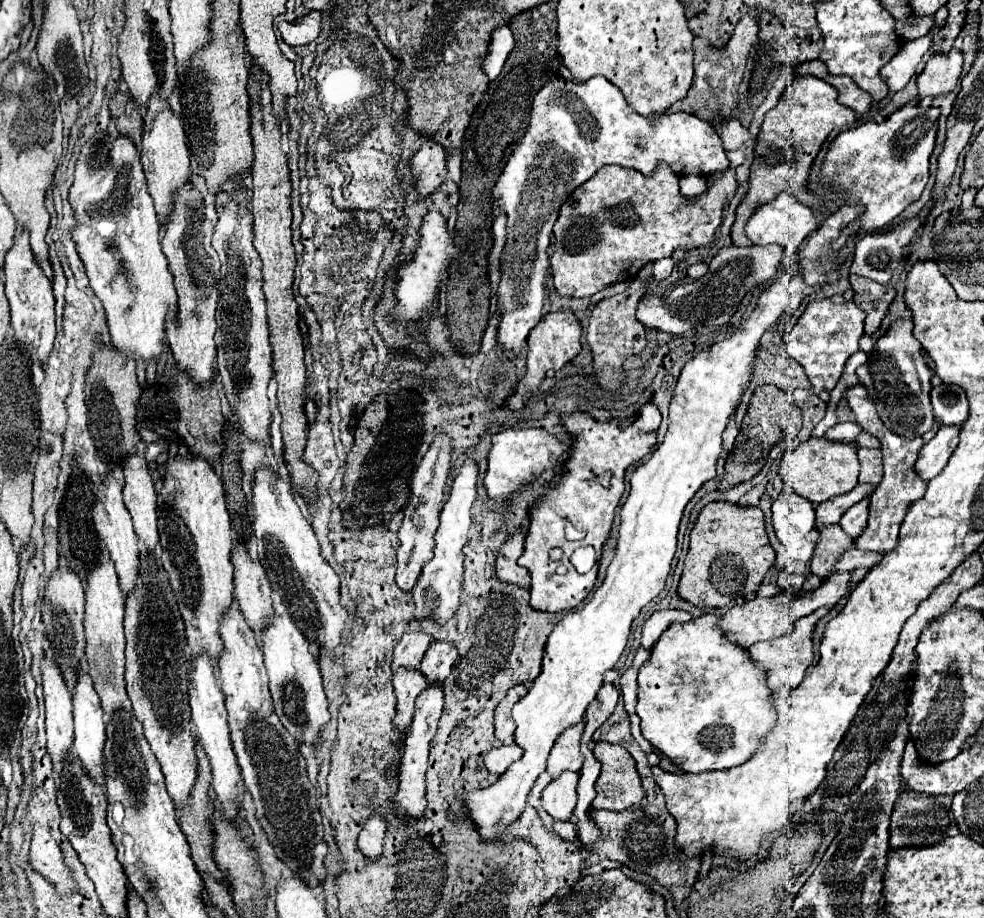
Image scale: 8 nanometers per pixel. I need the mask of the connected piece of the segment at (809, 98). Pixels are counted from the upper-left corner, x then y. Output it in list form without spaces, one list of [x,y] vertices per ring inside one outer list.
[[[811,60],[811,62],[799,64],[795,68],[795,76],[799,76],[799,78],[793,80],[787,94],[777,102],[775,108],[771,108],[765,114],[761,132],[757,136],[755,160],[751,164],[751,176],[749,176],[749,192],[737,208],[737,218],[731,228],[731,238],[733,238],[733,244],[737,244],[737,246],[753,244],[745,236],[745,224],[749,222],[749,218],[755,214],[755,210],[759,206],[775,200],[781,192],[793,192],[801,200],[801,204],[829,212],[825,196],[815,196],[815,194],[809,194],[809,190],[807,190],[811,166],[813,166],[823,142],[835,128],[853,126],[855,112],[867,112],[871,108],[871,96],[865,90],[857,88],[857,84],[849,76],[829,74],[829,70],[825,68],[825,64],[821,60]]]

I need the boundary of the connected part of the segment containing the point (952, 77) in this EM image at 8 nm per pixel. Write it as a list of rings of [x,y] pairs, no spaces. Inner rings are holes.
[[[951,48],[949,54],[933,54],[925,70],[917,78],[919,98],[925,96],[943,96],[955,88],[959,74],[963,70],[963,54],[957,48]]]

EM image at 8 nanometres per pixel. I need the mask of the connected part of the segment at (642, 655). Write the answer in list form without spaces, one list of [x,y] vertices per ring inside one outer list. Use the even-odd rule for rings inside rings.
[[[643,646],[637,650],[631,666],[625,670],[625,674],[621,676],[621,694],[623,694],[623,706],[629,714],[635,714],[635,704],[637,704],[637,672],[641,668],[641,664],[645,664],[645,660],[649,658],[649,650],[645,650]]]

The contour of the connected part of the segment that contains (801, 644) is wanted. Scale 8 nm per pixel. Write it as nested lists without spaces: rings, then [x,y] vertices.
[[[819,608],[813,614],[809,614],[807,618],[801,618],[797,622],[797,626],[793,628],[791,634],[781,636],[781,638],[773,638],[773,640],[763,640],[757,642],[749,648],[749,654],[755,662],[759,662],[765,670],[767,670],[767,684],[771,688],[771,692],[777,692],[781,686],[787,688],[795,688],[799,686],[799,682],[805,678],[805,670],[809,668],[809,664],[813,662],[813,630],[815,624],[819,622],[819,618],[823,618],[825,614],[829,614],[833,608]]]

